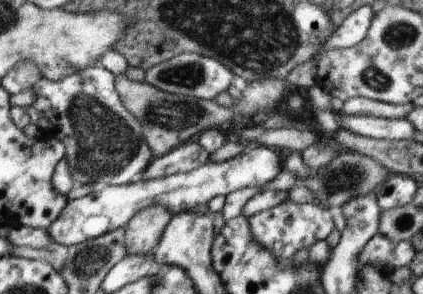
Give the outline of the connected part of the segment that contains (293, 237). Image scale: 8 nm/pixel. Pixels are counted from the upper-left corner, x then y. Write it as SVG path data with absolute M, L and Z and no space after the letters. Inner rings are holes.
M288 200L282 202L266 212L259 212L248 219L250 226L250 234L254 238L254 242L262 244L266 250L272 252L272 256L284 264L284 262L292 262L294 254L298 250L310 248L314 242L318 240L326 240L330 236L330 232L335 228L335 220L333 219L330 209L318 204L295 203Z

